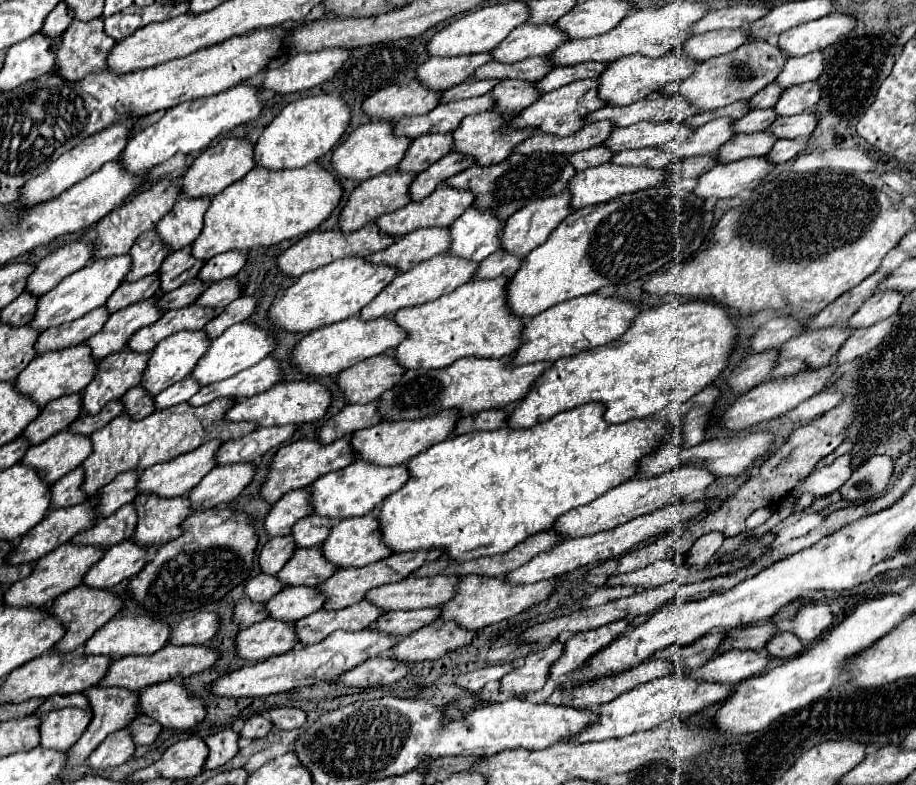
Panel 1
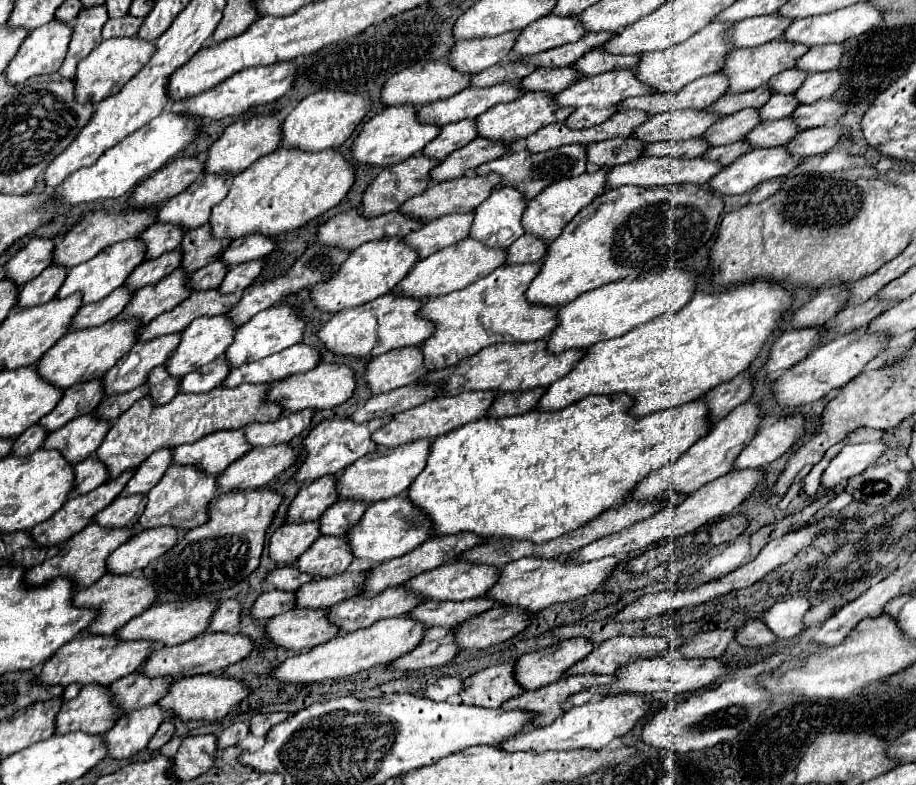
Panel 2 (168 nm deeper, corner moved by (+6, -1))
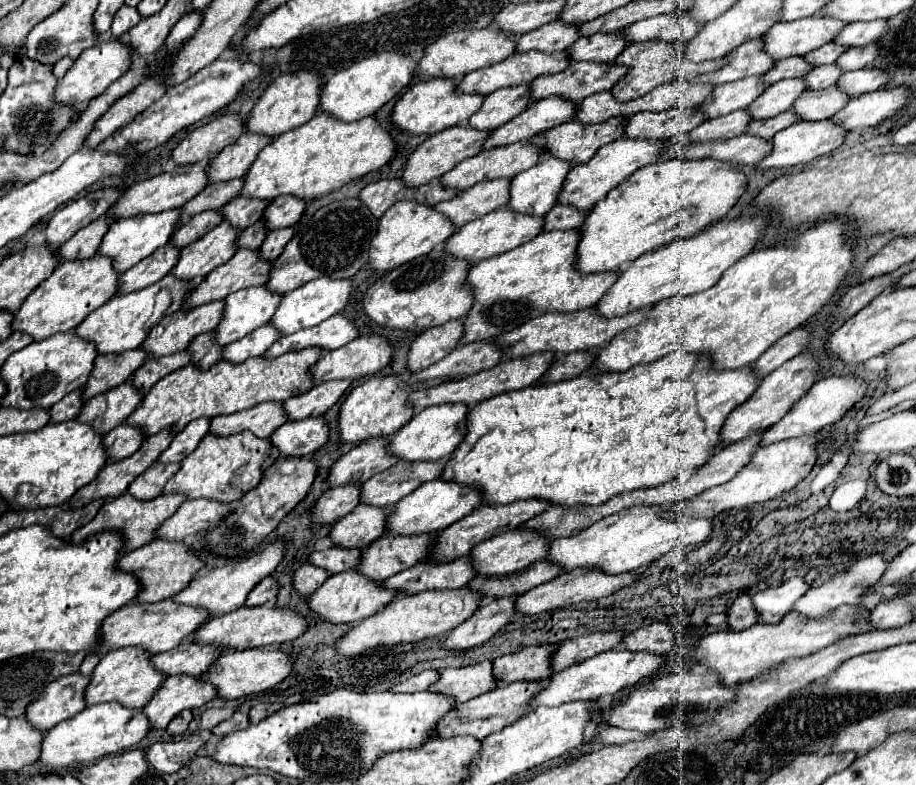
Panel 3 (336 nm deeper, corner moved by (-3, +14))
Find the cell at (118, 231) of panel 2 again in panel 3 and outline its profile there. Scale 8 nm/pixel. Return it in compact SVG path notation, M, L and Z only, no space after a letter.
M198 161L194 165L182 165L182 167L174 169L172 173L162 173L158 177L138 181L134 187L126 189L122 193L122 197L116 201L116 205L110 209L112 217L122 219L122 217L134 217L134 215L140 215L140 213L158 213L158 211L182 207L186 201L196 197L208 185L206 167L208 167L208 161Z

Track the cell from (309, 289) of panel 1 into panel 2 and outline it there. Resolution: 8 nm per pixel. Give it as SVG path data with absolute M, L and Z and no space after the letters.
M381 238L367 242L353 250L349 258L341 264L341 268L321 284L315 284L311 288L311 300L321 312L341 312L355 306L361 306L365 302L371 302L379 298L381 294L387 294L417 262L417 252L409 246L405 246L399 238Z

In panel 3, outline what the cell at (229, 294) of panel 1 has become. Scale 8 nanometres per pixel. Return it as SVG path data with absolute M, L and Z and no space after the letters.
M292 227L270 231L268 237L266 237L266 241L264 241L262 247L260 247L262 257L264 257L264 259L270 259L270 261L274 261L276 257L280 257L280 253L282 253L284 247L286 247L286 243L292 239L292 233L294 233Z

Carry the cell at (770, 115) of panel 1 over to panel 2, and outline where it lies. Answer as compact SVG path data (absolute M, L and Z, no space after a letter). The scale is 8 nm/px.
M775 94L767 100L767 104L763 104L759 108L761 112L761 120L763 122L769 122L769 120L781 120L785 116L789 116L795 108L797 108L797 100L793 96L781 96L781 94Z

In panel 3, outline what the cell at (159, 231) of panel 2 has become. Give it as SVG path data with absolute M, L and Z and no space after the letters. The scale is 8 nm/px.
M234 179L234 181L224 181L218 185L208 185L198 197L194 197L192 201L188 201L182 207L182 223L186 223L192 215L202 213L206 209L222 209L222 205L226 205L228 201L232 201L234 197L238 197L240 189L242 189L242 179Z

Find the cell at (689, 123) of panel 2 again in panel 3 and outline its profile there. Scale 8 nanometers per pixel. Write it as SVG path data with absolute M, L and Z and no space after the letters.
M744 77L734 83L716 85L712 95L702 103L702 111L706 117L714 119L720 115L728 115L738 109L746 109L760 93L766 89L762 85L762 77Z

